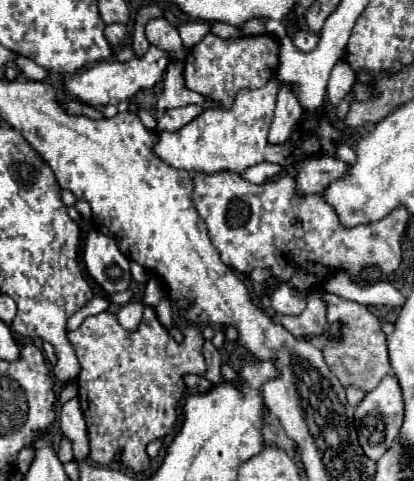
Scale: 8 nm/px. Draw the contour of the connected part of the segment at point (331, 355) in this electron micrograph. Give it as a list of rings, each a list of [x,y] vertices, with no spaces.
[[[320,290],[320,294],[322,294],[322,300],[326,302],[328,322],[342,324],[340,340],[334,342],[332,338],[326,338],[326,346],[322,350],[328,368],[342,382],[342,386],[354,386],[364,392],[374,390],[380,384],[380,380],[392,372],[390,360],[388,360],[388,348],[386,348],[386,334],[382,332],[378,318],[370,312],[368,306],[338,298],[336,294],[324,292],[324,290]]]

